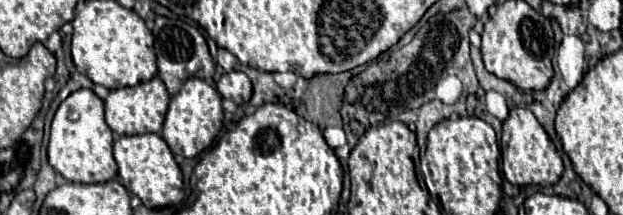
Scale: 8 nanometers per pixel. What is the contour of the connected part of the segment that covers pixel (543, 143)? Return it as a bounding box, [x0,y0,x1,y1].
[500,107,564,187]

